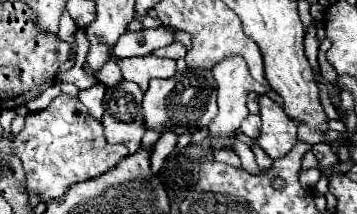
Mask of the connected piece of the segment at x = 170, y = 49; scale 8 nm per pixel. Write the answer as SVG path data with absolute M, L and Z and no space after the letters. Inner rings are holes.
M173 42L173 44L165 46L165 48L159 48L159 50L155 50L153 54L155 54L155 56L165 56L165 58L179 60L179 58L185 58L185 54L187 54L187 48L185 48L183 44L177 44L177 42Z

